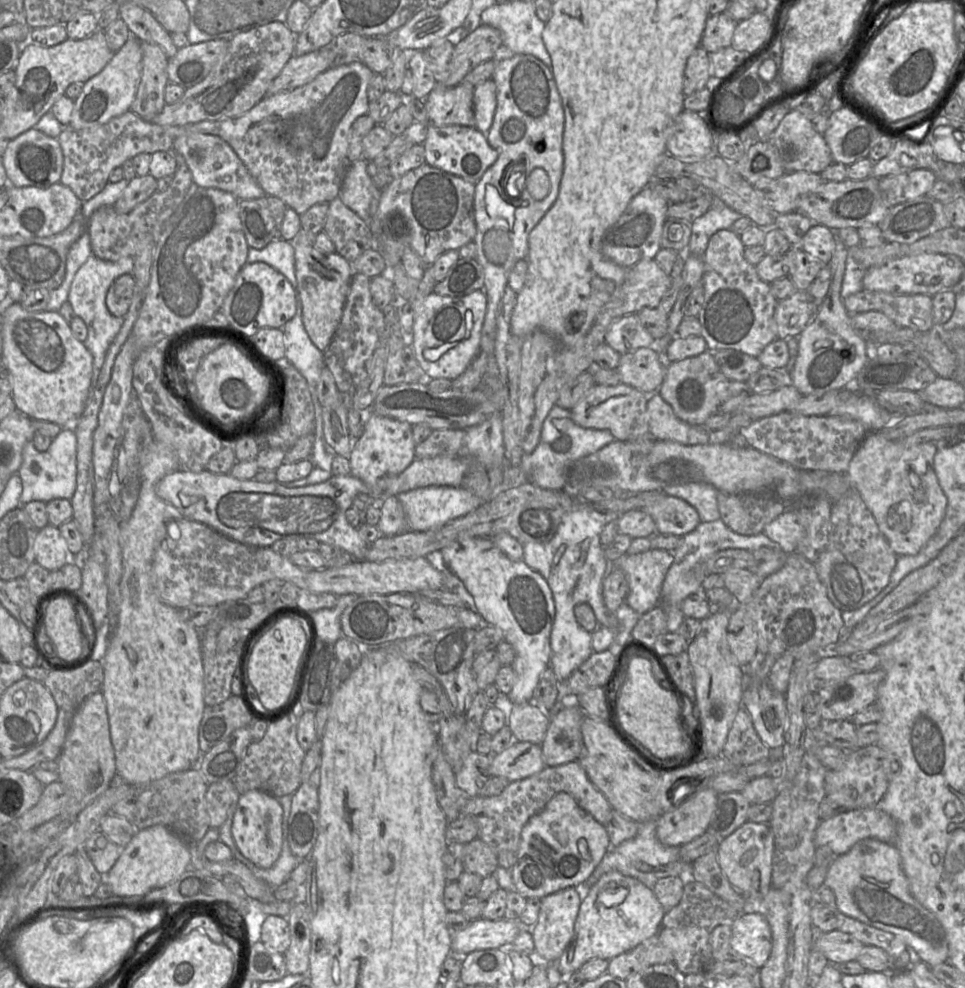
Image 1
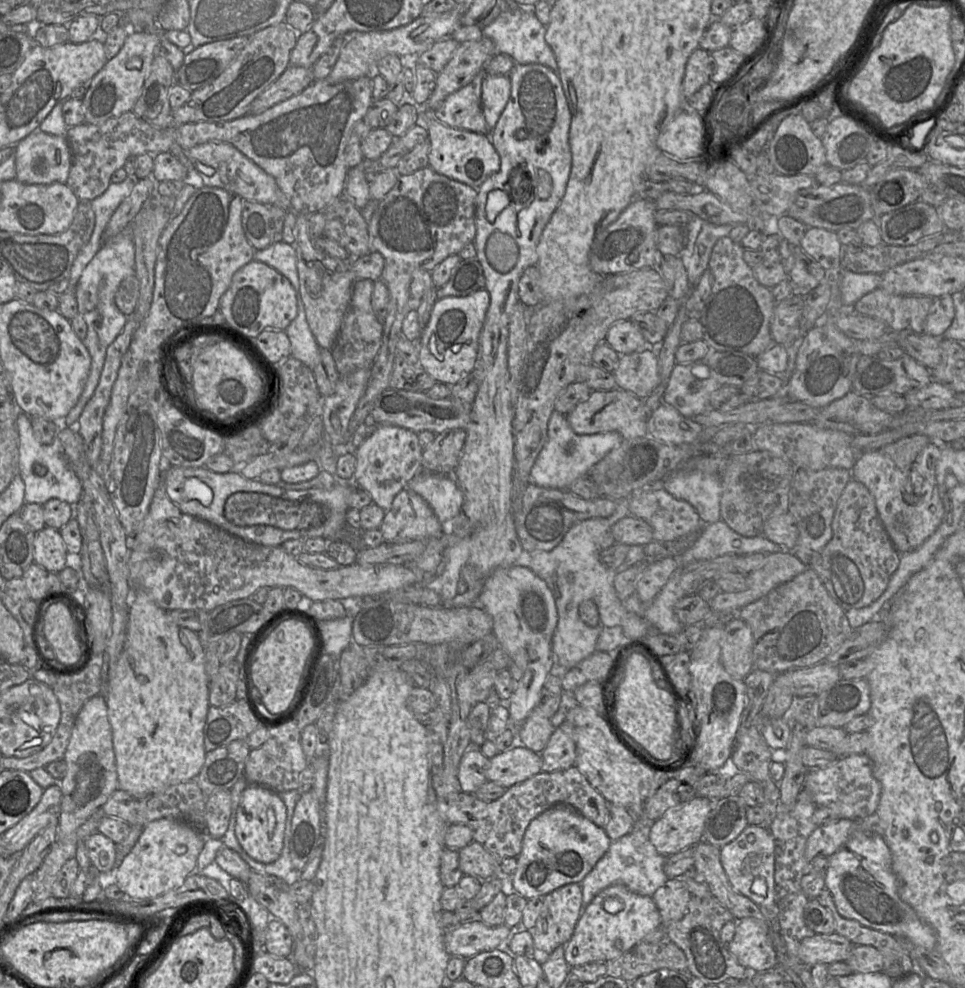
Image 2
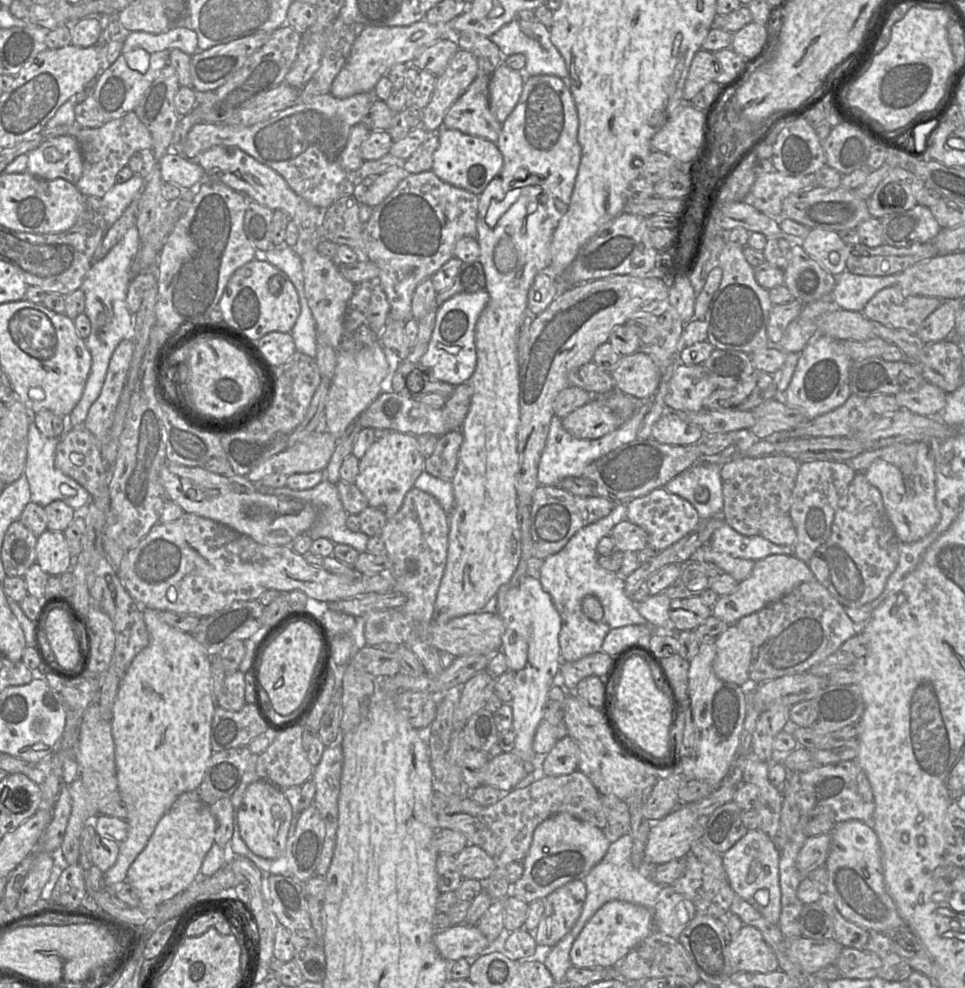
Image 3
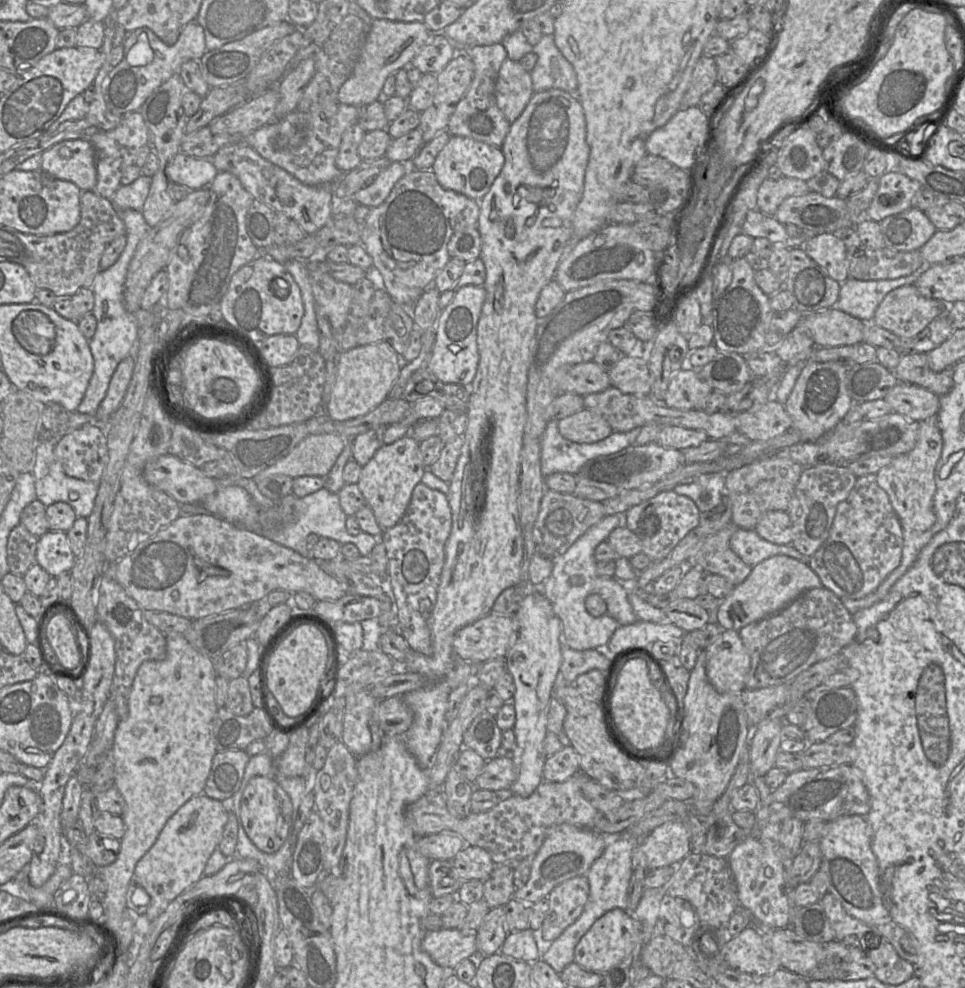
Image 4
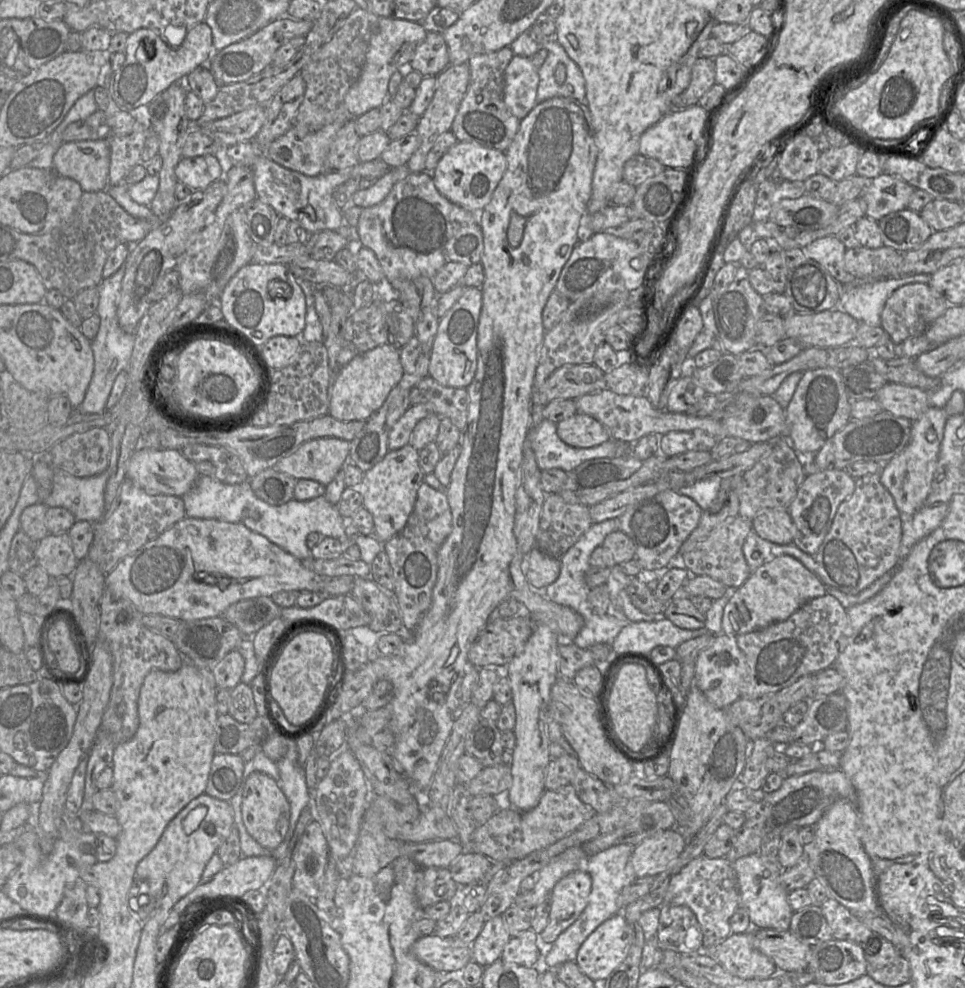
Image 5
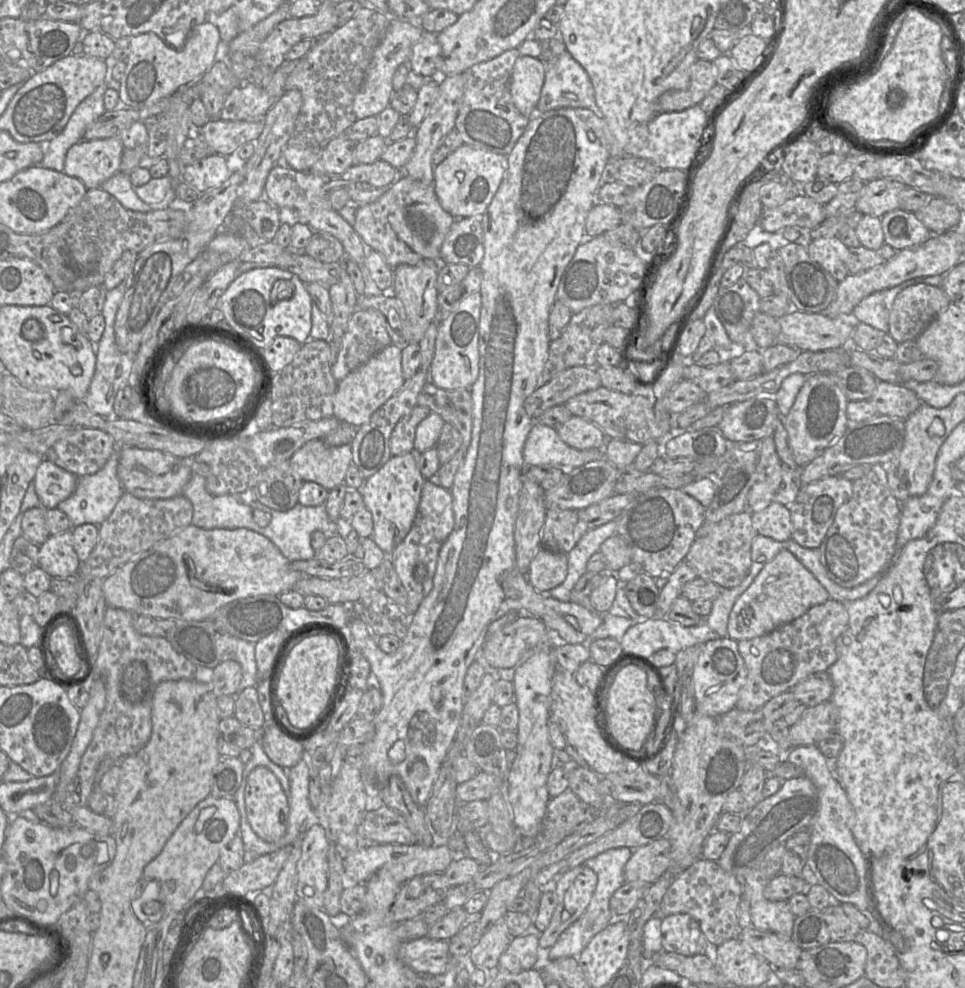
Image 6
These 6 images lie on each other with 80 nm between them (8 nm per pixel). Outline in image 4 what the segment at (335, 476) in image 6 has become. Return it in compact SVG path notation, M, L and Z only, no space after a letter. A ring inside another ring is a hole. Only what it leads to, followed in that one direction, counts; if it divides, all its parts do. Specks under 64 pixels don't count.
M311 434L301 440L292 451L273 465L259 472L252 479L260 481L268 476L283 474L326 477L346 444L338 434Z

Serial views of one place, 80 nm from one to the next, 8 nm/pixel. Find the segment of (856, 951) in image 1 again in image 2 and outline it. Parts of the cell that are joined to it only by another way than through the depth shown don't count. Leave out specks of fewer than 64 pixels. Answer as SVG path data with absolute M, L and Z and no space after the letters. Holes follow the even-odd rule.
M834 932L832 934L813 934L802 940L798 958L809 967L815 964L832 964L849 957L853 945L847 938Z

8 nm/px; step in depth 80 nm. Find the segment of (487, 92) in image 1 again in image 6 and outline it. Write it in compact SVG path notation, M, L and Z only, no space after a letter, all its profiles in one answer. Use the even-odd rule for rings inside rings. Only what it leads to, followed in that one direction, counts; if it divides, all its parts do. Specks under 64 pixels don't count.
M519 56L513 66L510 92L521 114L532 117L540 99L545 80L546 64L539 58Z

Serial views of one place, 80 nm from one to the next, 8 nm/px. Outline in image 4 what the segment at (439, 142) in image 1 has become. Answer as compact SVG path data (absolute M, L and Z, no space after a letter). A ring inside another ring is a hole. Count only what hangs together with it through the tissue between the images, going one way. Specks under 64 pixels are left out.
M451 136L432 166L439 184L445 189L480 201L490 190L505 163L501 148L463 136Z

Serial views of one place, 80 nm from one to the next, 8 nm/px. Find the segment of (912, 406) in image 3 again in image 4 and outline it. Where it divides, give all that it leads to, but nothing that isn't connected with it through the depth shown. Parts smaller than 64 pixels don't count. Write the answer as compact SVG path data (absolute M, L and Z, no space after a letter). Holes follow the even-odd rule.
M898 383L884 397L892 411L922 423L934 419L940 408L939 396L917 385Z

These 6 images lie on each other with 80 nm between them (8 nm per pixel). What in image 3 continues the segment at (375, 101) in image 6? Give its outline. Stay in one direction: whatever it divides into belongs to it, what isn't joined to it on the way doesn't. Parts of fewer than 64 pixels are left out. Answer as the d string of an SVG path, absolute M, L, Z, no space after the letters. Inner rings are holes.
M425 20L410 26L395 27L365 27L362 24L352 24L357 35L351 54L341 69L331 87L331 94L339 99L361 93L374 93L374 88L389 68L397 63L411 65L418 54L437 41L449 37L449 25L433 25Z

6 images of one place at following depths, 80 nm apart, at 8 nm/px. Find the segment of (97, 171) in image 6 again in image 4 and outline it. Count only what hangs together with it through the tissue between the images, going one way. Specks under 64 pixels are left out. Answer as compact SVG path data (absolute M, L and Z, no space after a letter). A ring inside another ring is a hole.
M88 140L60 142L41 154L41 170L57 179L73 182L82 191L93 191L97 183L95 152Z

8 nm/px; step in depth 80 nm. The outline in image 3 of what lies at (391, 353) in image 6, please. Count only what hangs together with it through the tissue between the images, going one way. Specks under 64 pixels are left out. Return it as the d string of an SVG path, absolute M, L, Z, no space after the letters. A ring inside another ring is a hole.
M374 344L360 351L338 350L336 368L326 397L324 417L326 430L339 439L346 428L381 394L381 383L388 374L389 364L382 345Z

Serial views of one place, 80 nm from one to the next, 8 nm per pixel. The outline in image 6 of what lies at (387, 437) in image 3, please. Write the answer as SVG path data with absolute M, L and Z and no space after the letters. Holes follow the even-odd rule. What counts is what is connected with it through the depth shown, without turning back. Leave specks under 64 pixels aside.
M411 452L392 456L378 472L364 481L360 490L364 506L372 514L372 539L385 555L389 556L410 531L425 480L418 468L417 455Z

